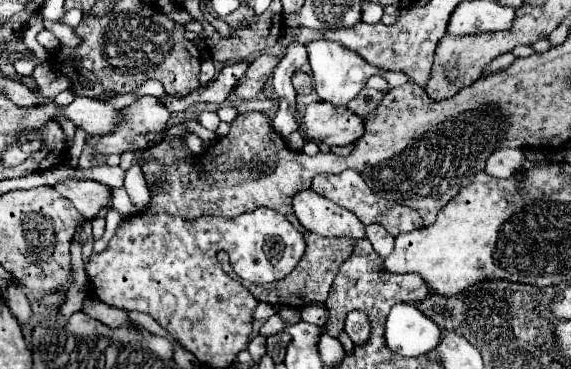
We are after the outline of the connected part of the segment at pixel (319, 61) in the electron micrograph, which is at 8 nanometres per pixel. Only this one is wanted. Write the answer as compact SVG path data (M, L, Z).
M324 39L310 41L310 43L306 43L306 51L308 51L310 65L312 65L312 77L314 77L316 93L324 101L338 105L338 107L348 105L348 101L354 99L360 93L360 89L364 89L368 77L380 73L374 65L364 61L358 53L354 53L352 49L346 49L344 45L340 45L336 41L324 41Z

